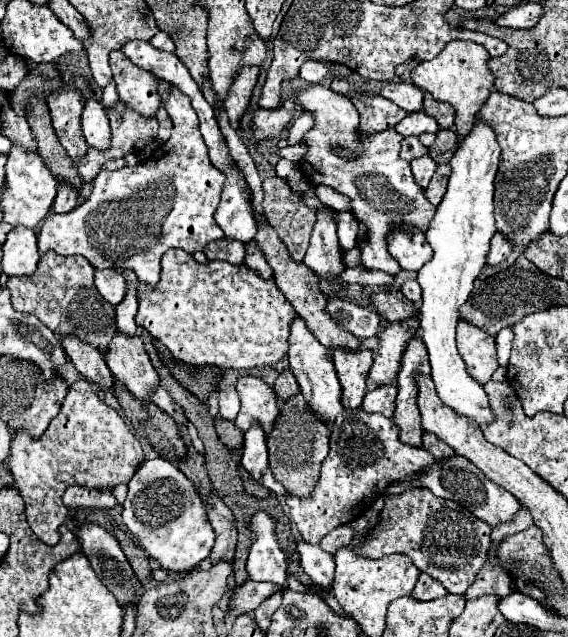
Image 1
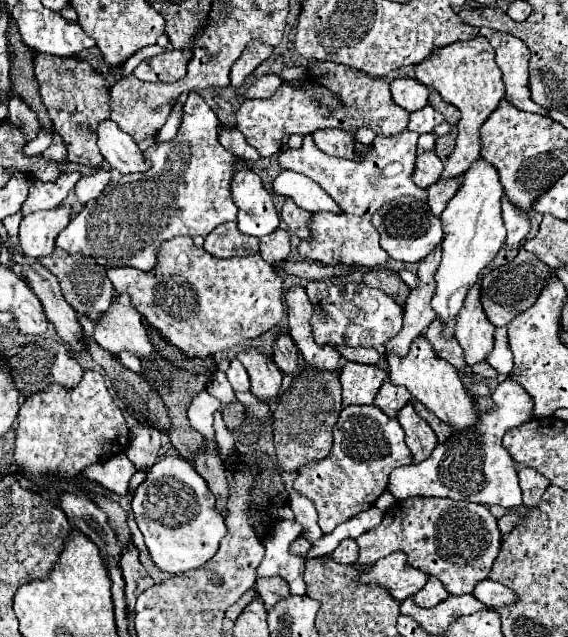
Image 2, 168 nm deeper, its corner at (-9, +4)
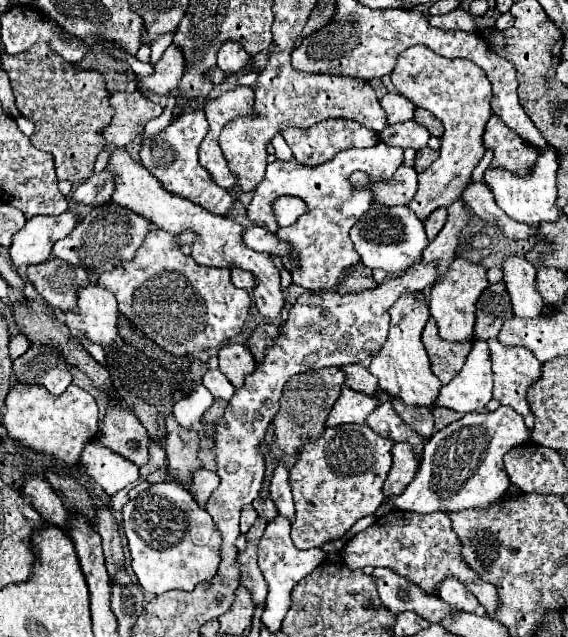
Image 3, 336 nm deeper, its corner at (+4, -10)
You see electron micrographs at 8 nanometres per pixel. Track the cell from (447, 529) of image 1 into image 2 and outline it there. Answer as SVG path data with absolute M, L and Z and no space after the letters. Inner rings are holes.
M406 498L388 508L380 526L358 536L356 544L360 548L358 564L370 566L392 552L404 552L414 568L436 576L450 594L460 596L488 578L500 550L500 530L496 518L482 504L452 498Z

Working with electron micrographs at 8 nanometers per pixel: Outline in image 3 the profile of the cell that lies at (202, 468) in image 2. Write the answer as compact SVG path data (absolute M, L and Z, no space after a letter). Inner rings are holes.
M173 414L167 416L165 428L167 428L167 438L165 438L167 470L181 484L189 484L191 472L201 468L201 462L197 460L199 436L195 430L179 426Z

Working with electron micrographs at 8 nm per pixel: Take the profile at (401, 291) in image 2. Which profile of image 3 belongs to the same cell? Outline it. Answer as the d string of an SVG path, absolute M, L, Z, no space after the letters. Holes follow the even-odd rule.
M357 264L353 268L347 268L345 278L339 282L337 292L339 294L351 294L351 292L363 292L365 288L375 288L375 286L377 286L377 282L371 276L371 268Z

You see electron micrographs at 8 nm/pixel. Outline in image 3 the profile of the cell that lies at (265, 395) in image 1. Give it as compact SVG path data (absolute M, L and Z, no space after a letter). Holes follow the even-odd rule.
M227 344L219 350L219 370L229 378L235 388L241 388L243 378L253 372L255 360L247 346L243 344Z

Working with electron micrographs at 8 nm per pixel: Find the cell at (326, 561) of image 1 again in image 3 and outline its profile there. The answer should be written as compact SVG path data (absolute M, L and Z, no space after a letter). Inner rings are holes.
M281 462L271 478L271 498L285 518L293 520L295 518L295 508L293 508L293 498L291 498L291 486L289 486L289 468L285 462Z

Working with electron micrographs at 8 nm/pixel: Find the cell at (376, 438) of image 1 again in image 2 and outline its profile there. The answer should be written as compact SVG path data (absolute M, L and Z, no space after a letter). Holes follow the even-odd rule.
M374 404L344 406L344 410L340 412L340 418L334 426L334 446L332 446L330 454L320 462L312 462L312 464L304 466L300 470L300 476L294 482L294 490L298 490L298 494L302 494L304 498L310 498L314 502L316 512L318 512L318 526L322 528L324 534L330 534L344 520L354 518L358 512L372 508L376 498L386 490L390 472L394 468L406 466L406 464L412 464L412 452L404 442L404 430L396 418L388 418Z

